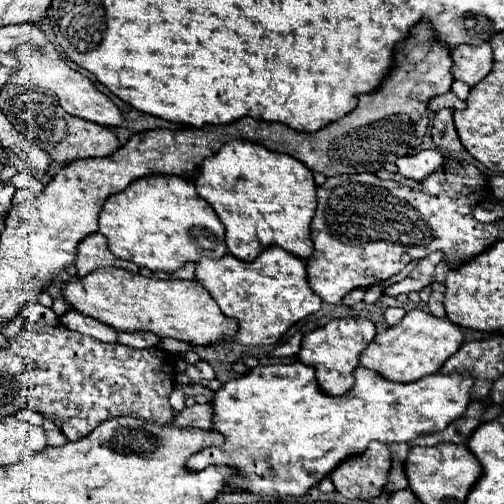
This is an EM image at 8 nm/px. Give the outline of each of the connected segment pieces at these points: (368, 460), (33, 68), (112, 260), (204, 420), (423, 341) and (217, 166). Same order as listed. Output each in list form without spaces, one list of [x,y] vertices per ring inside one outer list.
[[[373,442],[373,448],[365,450],[363,456],[349,456],[333,472],[331,480],[335,490],[345,498],[367,500],[381,494],[391,468],[391,454],[387,444]]]
[[[47,44],[41,50],[37,50],[35,46],[21,46],[21,50],[17,52],[17,58],[19,58],[19,68],[11,76],[9,82],[23,84],[23,86],[35,84],[35,86],[41,86],[45,90],[55,92],[63,110],[71,116],[79,116],[83,120],[89,120],[89,122],[95,122],[95,124],[101,124],[101,126],[121,126],[121,124],[125,124],[125,118],[123,118],[121,110],[103,92],[99,92],[87,76],[69,68],[67,60],[57,52],[57,48],[53,44]]]
[[[99,232],[81,240],[81,246],[77,248],[75,266],[77,266],[77,276],[81,278],[99,268],[121,268],[133,274],[139,272],[139,268],[133,262],[113,256],[107,248],[107,240]]]
[[[193,404],[189,408],[185,408],[183,412],[179,412],[173,418],[175,426],[191,426],[191,428],[203,428],[209,430],[213,428],[213,404]]]
[[[413,308],[403,316],[403,320],[395,326],[379,332],[369,348],[361,354],[361,366],[371,368],[395,382],[415,382],[423,376],[439,372],[445,360],[457,352],[463,344],[463,332],[459,324],[453,324],[449,318],[437,318],[421,308]]]
[[[233,140],[201,162],[193,182],[197,194],[213,206],[223,222],[227,250],[235,258],[255,260],[273,244],[299,258],[309,258],[313,252],[309,224],[315,216],[317,184],[313,172],[293,156],[271,152],[249,140]]]

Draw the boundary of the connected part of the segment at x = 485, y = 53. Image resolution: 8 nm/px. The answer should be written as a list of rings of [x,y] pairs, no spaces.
[[[457,46],[451,50],[451,72],[455,80],[461,80],[469,86],[479,84],[491,70],[491,46]]]

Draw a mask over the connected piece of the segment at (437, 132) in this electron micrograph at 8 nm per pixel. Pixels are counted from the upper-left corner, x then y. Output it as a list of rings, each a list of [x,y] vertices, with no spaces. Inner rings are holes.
[[[449,108],[435,112],[431,136],[433,136],[433,142],[437,144],[437,150],[441,150],[445,154],[465,152],[465,148],[459,140],[459,134],[455,130],[455,124],[453,124],[453,110],[449,110]]]

